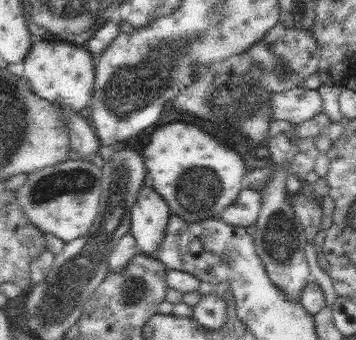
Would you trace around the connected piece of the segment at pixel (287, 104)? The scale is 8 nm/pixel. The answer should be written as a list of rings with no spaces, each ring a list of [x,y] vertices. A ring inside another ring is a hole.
[[[299,86],[274,94],[274,114],[277,121],[290,121],[295,125],[315,119],[325,109],[325,101],[318,89]]]

